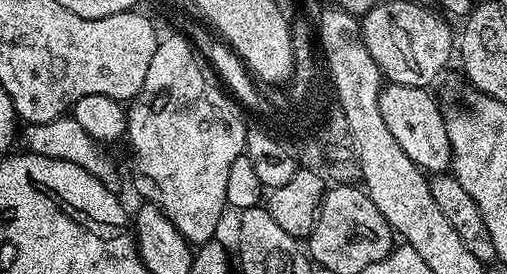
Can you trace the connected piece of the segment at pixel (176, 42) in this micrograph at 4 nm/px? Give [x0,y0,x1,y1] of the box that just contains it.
[126,34,249,244]

